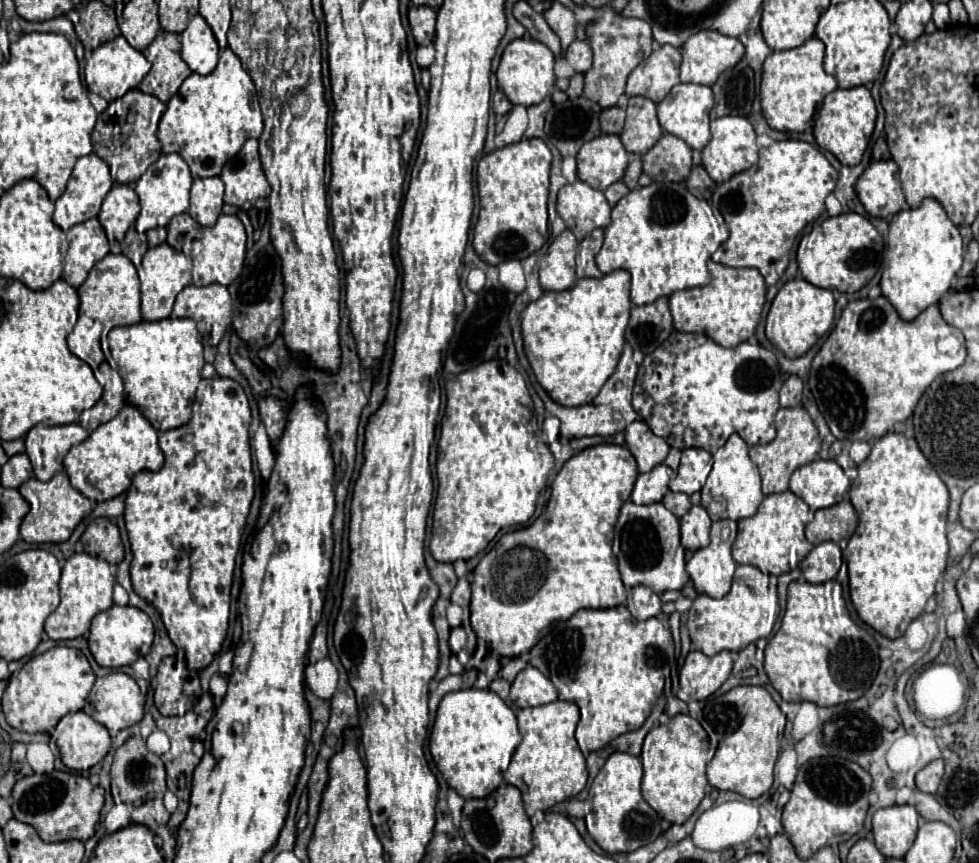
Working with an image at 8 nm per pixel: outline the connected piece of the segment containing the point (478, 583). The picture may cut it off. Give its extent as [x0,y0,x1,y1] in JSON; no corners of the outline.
[471,443,637,657]

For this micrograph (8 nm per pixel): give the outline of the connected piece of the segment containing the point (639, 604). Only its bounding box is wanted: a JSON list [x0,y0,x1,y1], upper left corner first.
[626,585,661,621]

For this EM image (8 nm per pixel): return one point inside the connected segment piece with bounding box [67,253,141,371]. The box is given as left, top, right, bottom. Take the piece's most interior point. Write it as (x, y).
(111, 296)

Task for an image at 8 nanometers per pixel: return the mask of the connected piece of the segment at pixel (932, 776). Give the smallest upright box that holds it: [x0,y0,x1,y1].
[915,759,943,793]

